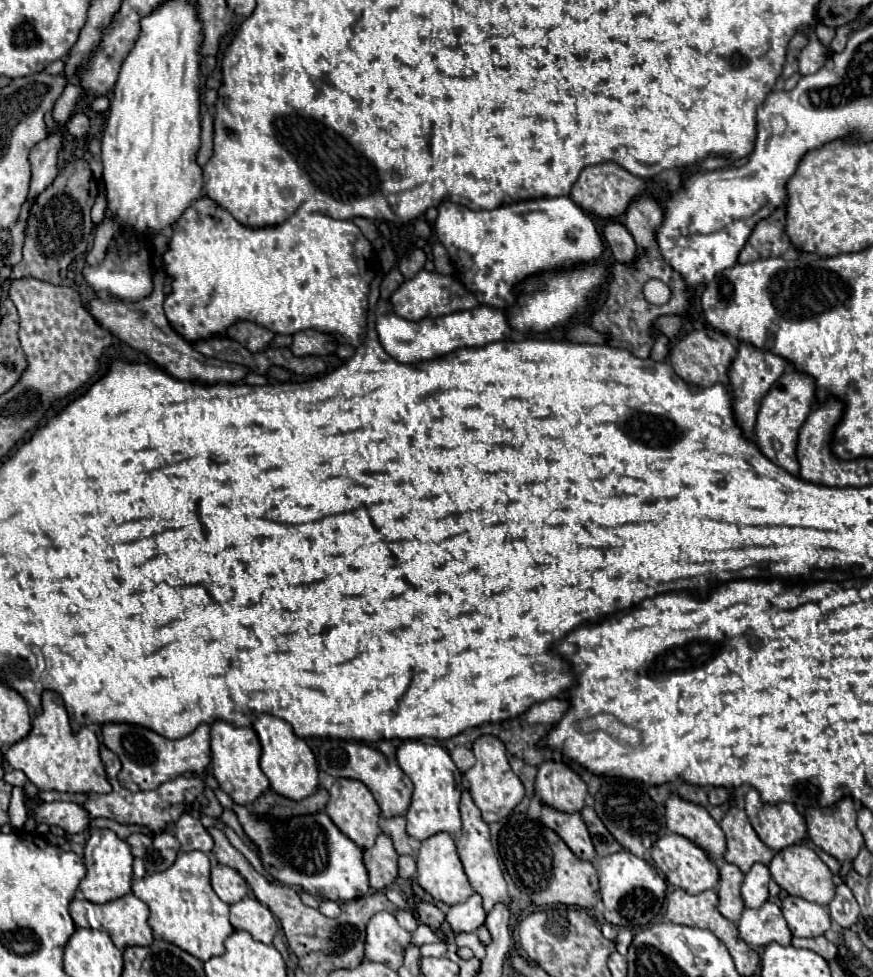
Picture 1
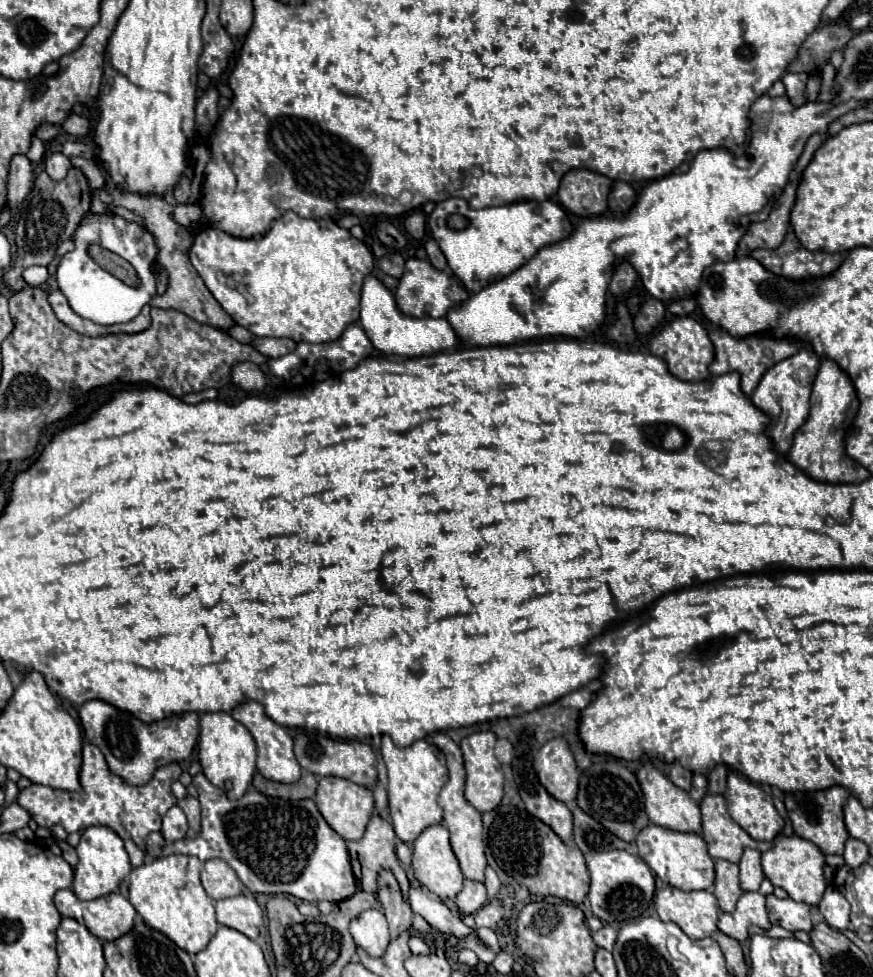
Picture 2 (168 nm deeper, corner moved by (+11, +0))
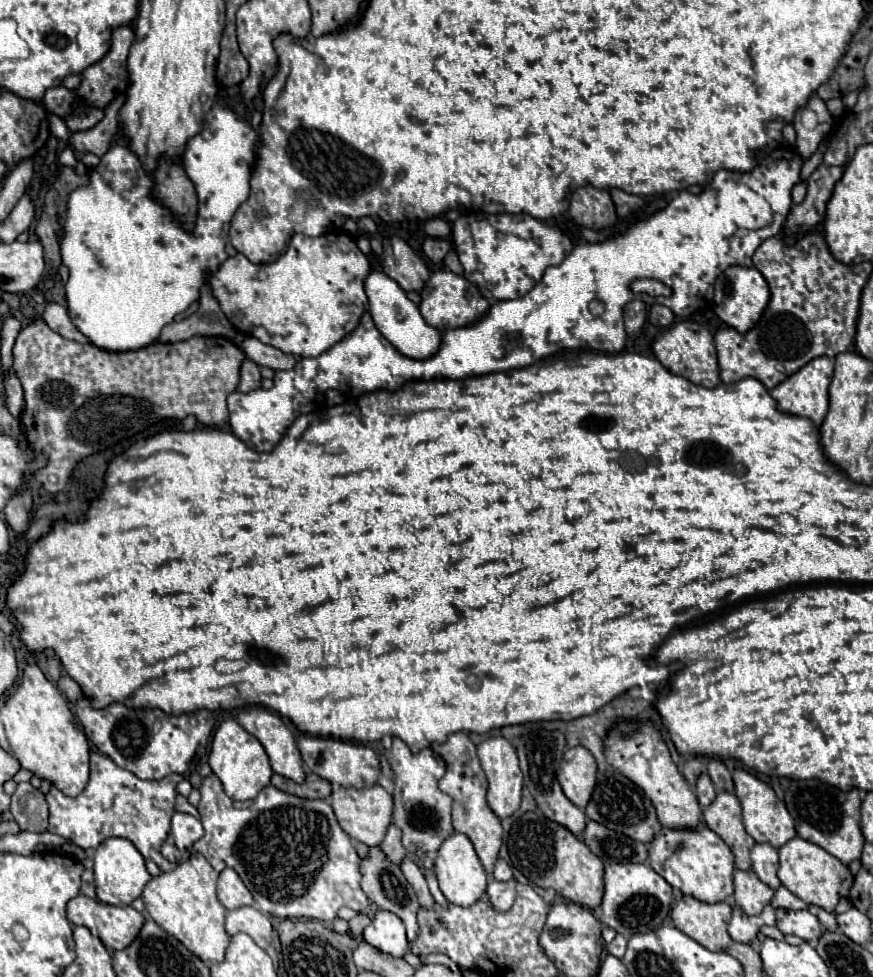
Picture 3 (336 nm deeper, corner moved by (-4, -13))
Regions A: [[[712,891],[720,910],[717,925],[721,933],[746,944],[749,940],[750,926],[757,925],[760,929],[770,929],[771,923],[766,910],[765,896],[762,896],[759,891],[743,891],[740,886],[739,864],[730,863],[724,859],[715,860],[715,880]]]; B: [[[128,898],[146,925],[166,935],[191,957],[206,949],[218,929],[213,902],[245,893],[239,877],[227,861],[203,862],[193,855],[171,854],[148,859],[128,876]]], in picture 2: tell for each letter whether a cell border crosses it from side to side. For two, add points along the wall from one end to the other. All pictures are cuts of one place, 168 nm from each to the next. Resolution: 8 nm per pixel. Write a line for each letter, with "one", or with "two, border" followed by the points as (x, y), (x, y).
A: two, border (744, 892), (737, 900), (735, 908), (731, 912), (720, 912)
B: two, border (205, 862), (200, 872), (200, 882), (205, 892), (214, 900)

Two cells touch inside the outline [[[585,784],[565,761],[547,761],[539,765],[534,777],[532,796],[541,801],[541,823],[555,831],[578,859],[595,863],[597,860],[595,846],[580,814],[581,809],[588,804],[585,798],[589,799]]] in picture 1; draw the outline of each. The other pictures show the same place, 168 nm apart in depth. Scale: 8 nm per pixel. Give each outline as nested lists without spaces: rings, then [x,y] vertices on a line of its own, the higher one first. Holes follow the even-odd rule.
[[[547,761],[539,765],[532,796],[562,813],[577,813],[588,804],[585,784],[565,761]]]
[[[542,805],[540,819],[544,826],[563,839],[578,859],[596,862],[595,846],[580,812],[562,813],[551,806]]]

